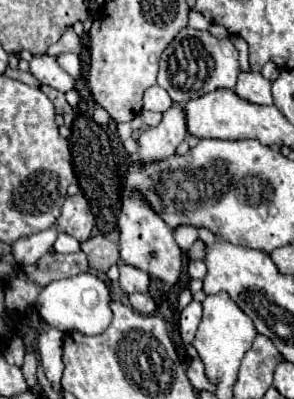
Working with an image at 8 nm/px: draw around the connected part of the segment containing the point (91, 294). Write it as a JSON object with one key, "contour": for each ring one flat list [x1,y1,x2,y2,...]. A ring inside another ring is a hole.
{"contour":[[80,273,80,275,74,275,74,277,52,281,50,285,46,285,40,291,34,305,36,305,38,313,40,313,40,317,50,327,56,327,56,329,60,329,64,333,70,333,70,331,78,329,78,331,82,331,86,335,98,335,110,325,110,319,112,319,110,291,108,291,106,283,100,281,92,273]]}

